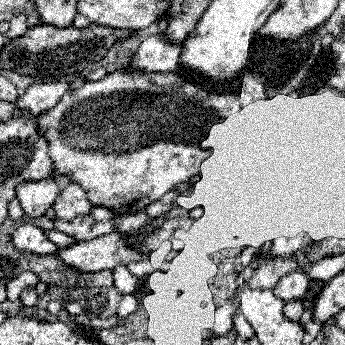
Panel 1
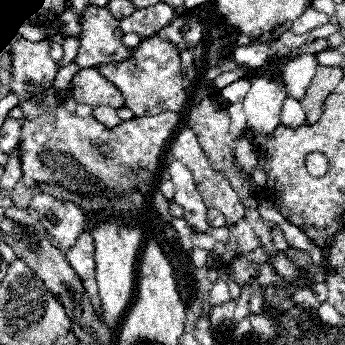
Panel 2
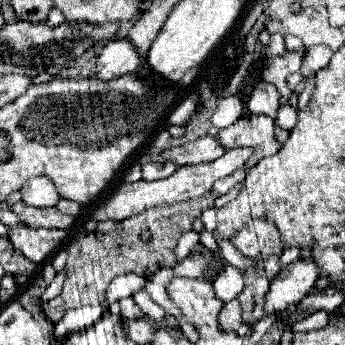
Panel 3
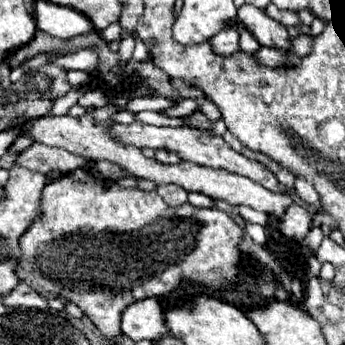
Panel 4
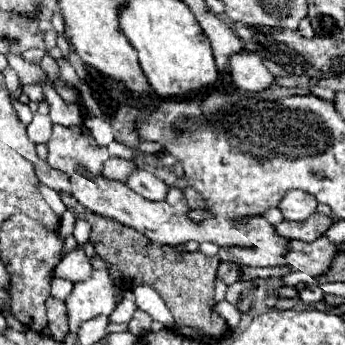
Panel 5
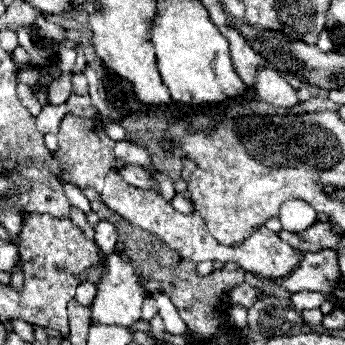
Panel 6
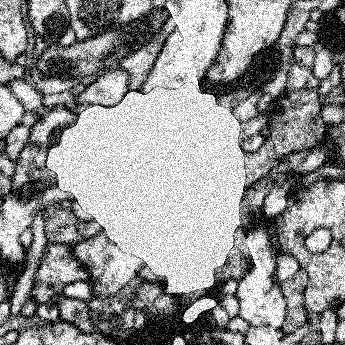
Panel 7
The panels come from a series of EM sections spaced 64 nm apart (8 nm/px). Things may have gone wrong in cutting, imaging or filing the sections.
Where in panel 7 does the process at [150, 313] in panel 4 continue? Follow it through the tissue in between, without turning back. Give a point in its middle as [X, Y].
[112, 89]

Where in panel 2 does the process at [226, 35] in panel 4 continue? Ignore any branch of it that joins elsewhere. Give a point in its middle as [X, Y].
[294, 116]

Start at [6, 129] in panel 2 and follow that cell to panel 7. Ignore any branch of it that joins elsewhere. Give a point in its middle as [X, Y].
[18, 138]

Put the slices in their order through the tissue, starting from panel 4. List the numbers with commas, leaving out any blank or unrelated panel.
4, 1, 3, 5, 6, 7, 2

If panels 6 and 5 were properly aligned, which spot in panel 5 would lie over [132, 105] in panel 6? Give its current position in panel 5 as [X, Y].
[121, 109]

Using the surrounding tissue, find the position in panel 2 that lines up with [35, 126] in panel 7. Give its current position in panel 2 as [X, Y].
[17, 163]

